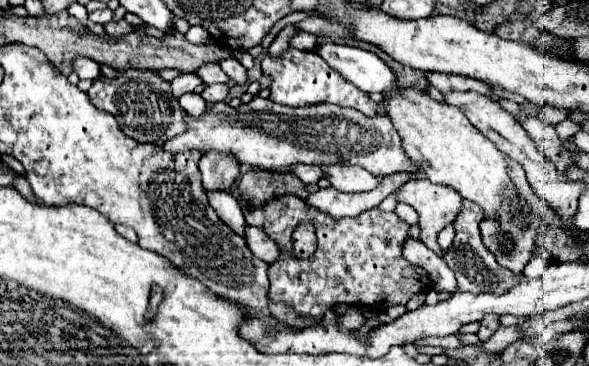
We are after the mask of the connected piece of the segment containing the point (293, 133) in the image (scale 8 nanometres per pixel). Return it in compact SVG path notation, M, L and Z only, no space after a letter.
M254 97L250 103L240 105L240 107L230 107L228 103L212 103L206 107L202 117L186 117L186 131L168 139L168 143L162 143L162 149L168 153L182 153L188 149L200 151L200 155L206 155L210 151L216 153L226 153L234 155L240 163L248 163L252 167L260 167L264 171L278 171L278 173L288 173L290 167L304 163L304 165L360 165L368 169L370 173L382 177L382 175L392 175L398 171L418 171L420 165L414 159L408 159L404 149L402 149L402 139L398 131L394 129L392 121L388 115L376 115L376 117L364 117L356 109L344 109L338 105L308 105L308 107L286 107L278 105L270 99Z

